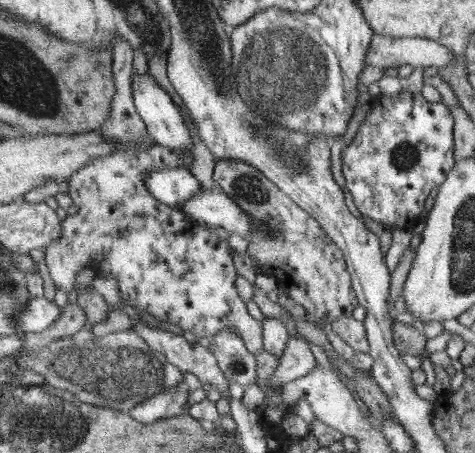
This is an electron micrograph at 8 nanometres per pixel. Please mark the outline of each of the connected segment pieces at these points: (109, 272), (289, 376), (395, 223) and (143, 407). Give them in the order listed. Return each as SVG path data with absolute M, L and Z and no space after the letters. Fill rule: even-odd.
M153 145L144 153L115 152L110 156L102 156L92 160L76 174L72 175L67 193L78 212L75 219L68 216L60 220L62 232L46 247L44 260L54 281L55 288L64 292L74 290L76 276L84 268L93 268L98 276L110 276L118 282L122 300L122 308L133 311L134 308L154 316L160 321L171 322L183 330L190 330L196 337L216 336L224 328L236 332L242 340L246 350L254 356L265 350L263 343L263 328L247 308L238 291L238 275L232 261L232 249L224 240L204 225L199 225L178 208L156 200L148 188L148 173L154 167L183 167L183 153L168 148Z
M288 334L286 350L279 358L279 367L276 374L268 379L270 388L283 388L288 382L298 379L314 368L314 356L308 343L301 338Z
M401 91L391 96L380 95L372 99L371 109L366 114L354 140L342 151L342 174L346 190L352 194L356 208L387 228L414 229L424 202L439 187L456 162L453 158L453 117L444 103L428 102L420 92Z
M180 384L176 388L158 392L151 399L144 400L138 407L129 409L128 414L142 424L156 423L162 419L186 414L185 404L189 393L189 386Z

